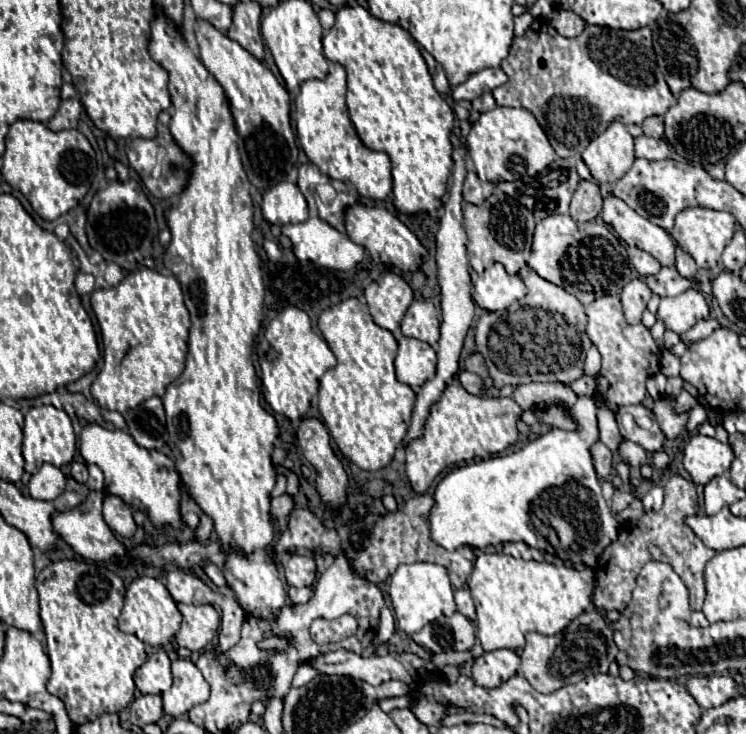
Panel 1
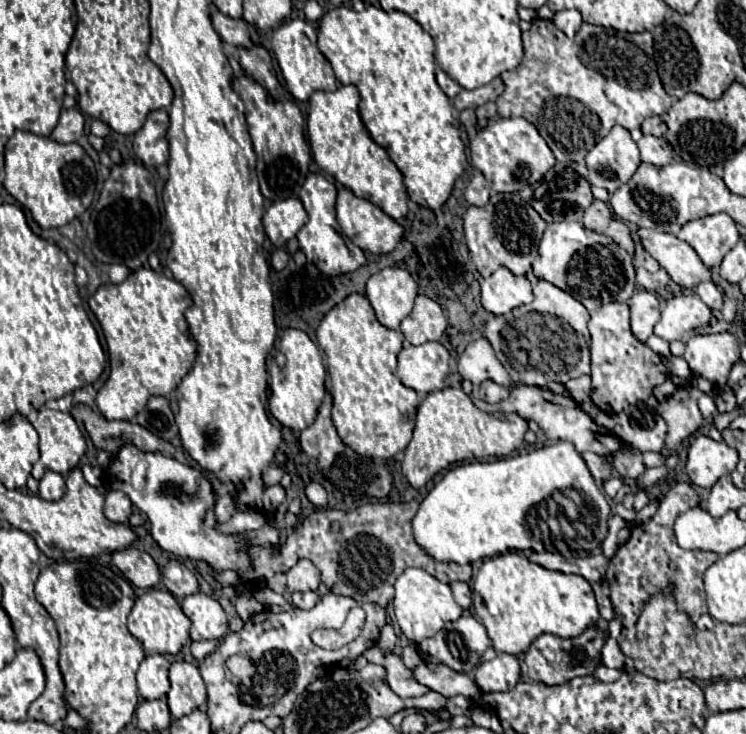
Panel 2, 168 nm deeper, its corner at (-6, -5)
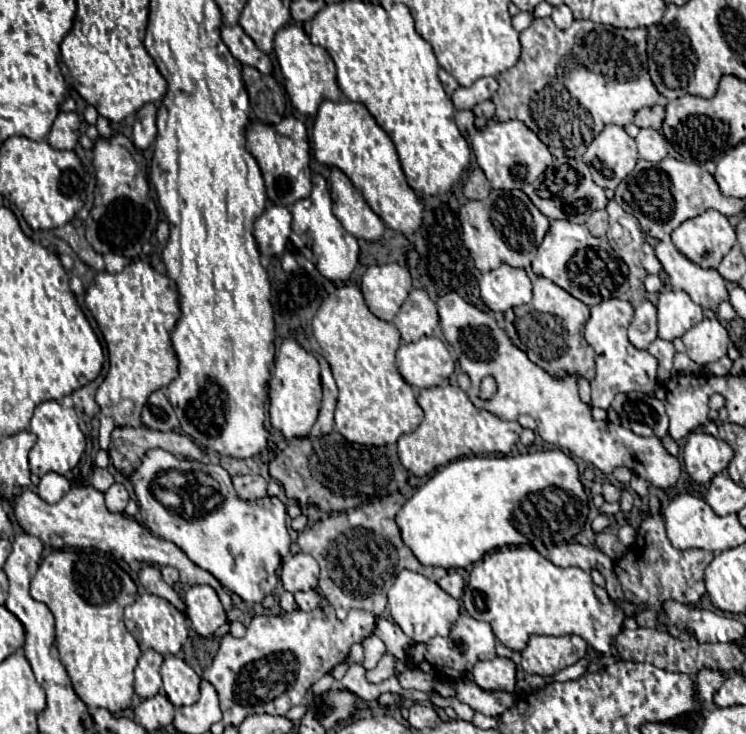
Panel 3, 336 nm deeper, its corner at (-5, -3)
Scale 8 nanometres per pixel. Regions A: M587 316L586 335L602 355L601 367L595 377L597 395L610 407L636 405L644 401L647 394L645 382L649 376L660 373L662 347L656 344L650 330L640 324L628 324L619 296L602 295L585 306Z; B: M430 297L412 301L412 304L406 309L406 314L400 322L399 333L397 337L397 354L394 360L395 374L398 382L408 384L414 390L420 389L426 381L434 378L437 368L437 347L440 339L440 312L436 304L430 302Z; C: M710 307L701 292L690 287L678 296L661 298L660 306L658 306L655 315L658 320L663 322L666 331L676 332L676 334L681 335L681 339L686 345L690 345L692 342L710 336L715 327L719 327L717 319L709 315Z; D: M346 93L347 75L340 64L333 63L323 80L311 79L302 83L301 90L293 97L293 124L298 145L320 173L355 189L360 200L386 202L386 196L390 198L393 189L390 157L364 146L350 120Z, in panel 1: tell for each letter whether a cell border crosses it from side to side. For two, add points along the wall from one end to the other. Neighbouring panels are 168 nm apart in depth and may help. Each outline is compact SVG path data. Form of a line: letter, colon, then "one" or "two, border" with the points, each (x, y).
A: one
B: two, border (399, 333), (421, 339), (435, 349)
C: two, border (709, 317), (699, 320), (681, 335)
D: one

